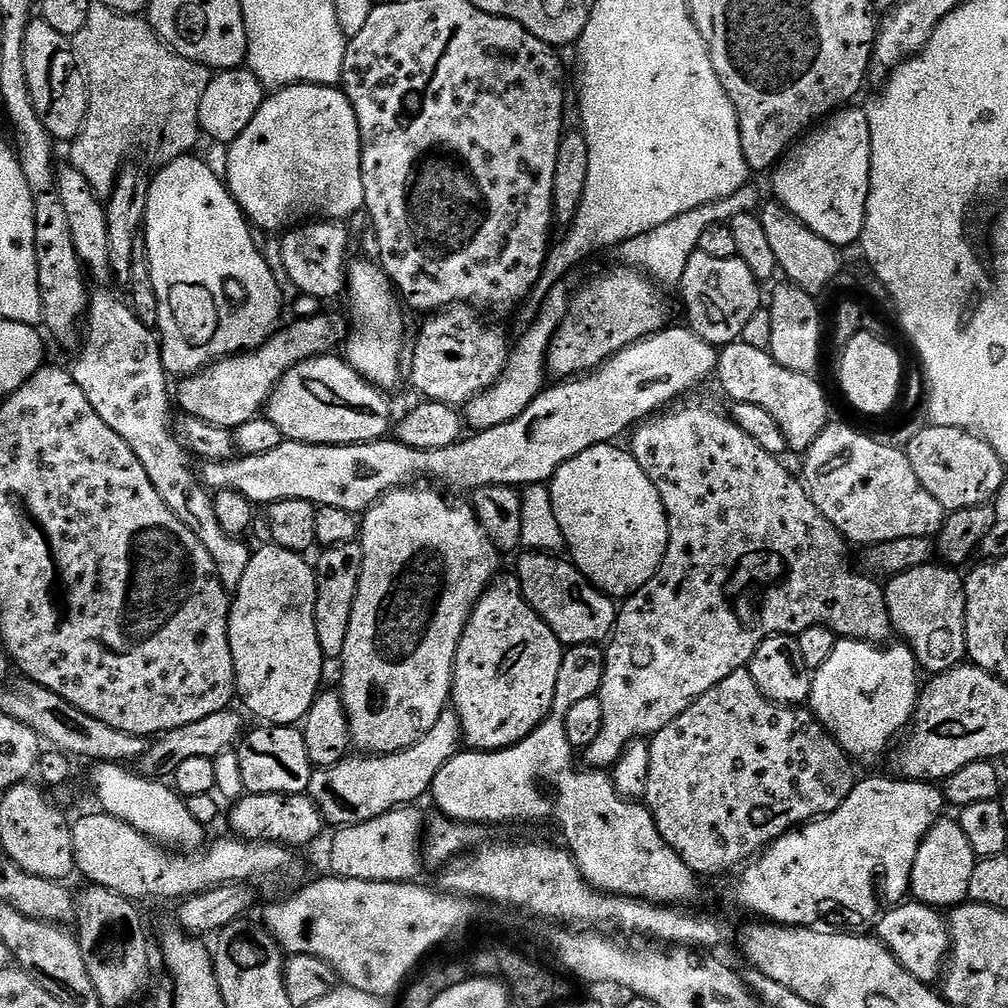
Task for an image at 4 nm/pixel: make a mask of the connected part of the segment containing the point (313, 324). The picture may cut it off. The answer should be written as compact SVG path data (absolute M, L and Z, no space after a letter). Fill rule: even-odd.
M325 314L296 318L292 322L289 328L281 327L273 332L264 344L259 344L253 351L214 360L192 375L183 377L179 381L180 389L177 392L175 389L174 392L179 411L183 415L202 418L202 422L210 422L229 430L242 426L242 422L257 419L265 411L272 391L286 374L286 370L315 356L329 355L335 349L332 347L341 343L342 333L346 328L344 320L342 322L336 316Z

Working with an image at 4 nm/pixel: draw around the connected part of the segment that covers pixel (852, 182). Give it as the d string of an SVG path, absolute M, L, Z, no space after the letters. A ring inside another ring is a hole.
M845 106L827 117L826 122L813 127L795 146L788 149L772 176L772 192L775 203L780 204L794 218L798 218L814 234L826 238L841 250L847 244L856 244L864 232L866 202L870 190L870 126L867 111L862 107Z

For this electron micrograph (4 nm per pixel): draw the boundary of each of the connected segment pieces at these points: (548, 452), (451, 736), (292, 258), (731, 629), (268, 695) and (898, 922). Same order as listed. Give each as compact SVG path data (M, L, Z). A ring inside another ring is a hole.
M665 326L660 331L653 332L651 336L635 340L621 352L616 352L599 368L575 378L561 379L553 388L552 385L545 387L544 391L534 398L534 402L530 402L530 406L526 406L526 410L518 414L518 418L502 426L479 429L460 443L446 446L442 450L414 450L395 438L372 440L369 444L303 444L297 440L281 439L280 444L266 454L241 455L231 460L205 463L202 479L204 487L213 493L236 491L244 495L253 506L267 506L279 500L305 500L322 508L338 506L338 510L357 514L367 512L385 492L415 485L423 481L420 480L423 476L429 476L432 479L429 481L439 482L441 485L449 484L452 487L449 489L452 490L475 490L489 488L495 484L547 485L554 473L566 462L570 462L570 458L582 454L582 450L619 441L618 438L624 431L627 433L637 422L671 405L675 396L683 397L688 394L683 392L698 387L703 380L711 381L716 370L717 355L717 345L698 338L698 334L694 334L691 328Z
M446 710L434 730L406 750L385 756L349 754L334 766L315 769L308 783L307 795L312 797L329 825L349 828L352 824L378 818L395 808L415 805L415 800L423 796L425 799L432 791L438 770L442 770L442 766L446 766L446 762L450 762L450 758L454 758L461 748L460 720L455 711Z
M305 222L283 233L280 260L284 263L284 272L289 282L297 288L297 293L327 302L345 291L350 263L347 231L349 229L340 222Z
M685 399L681 408L669 407L651 418L645 419L631 433L632 445L630 451L632 457L646 470L646 478L654 482L658 494L662 498L662 506L668 515L668 545L666 554L658 566L658 570L646 582L646 586L633 592L619 605L616 614L616 626L612 629L612 635L606 644L604 652L604 673L600 679L599 698L602 702L602 730L598 738L590 742L590 746L583 749L582 760L589 769L608 770L615 764L616 759L624 752L625 746L637 738L651 738L657 732L661 732L667 724L674 722L678 714L682 714L693 702L706 690L718 686L730 674L734 674L739 668L747 668L752 661L752 655L758 650L758 646L768 636L799 636L802 630L810 630L810 626L825 624L837 637L845 640L864 640L867 644L883 645L889 635L893 635L892 619L886 606L884 588L876 580L855 572L844 561L844 548L846 541L840 531L829 522L814 506L808 489L804 487L799 475L792 476L792 472L783 463L781 457L770 454L746 434L746 430L739 428L731 415L724 412L712 400L688 400Z
M269 543L268 548L260 548L251 553L248 558L248 565L245 566L244 571L239 573L236 584L236 596L231 597L230 607L228 610L228 641L230 642L230 650L234 658L234 670L236 671L236 696L241 700L254 715L257 716L257 721L263 722L268 726L296 726L304 719L304 715L310 710L310 706L314 702L314 698L319 696L322 691L320 679L324 676L324 664L326 665L326 658L322 654L322 650L318 646L318 634L316 633L316 605L304 593L304 588L311 589L314 584L314 568L311 563L308 564L303 555L298 552L291 552L285 548L280 548L278 545Z
M900 902L889 908L892 909L890 909L888 913L885 911L883 915L879 917L878 923L875 925L875 928L877 927L877 933L875 932L875 935L878 937L880 943L890 950L890 954L893 958L897 960L908 973L926 985L935 985L936 975L938 975L938 980L950 955L950 937L948 935L947 919L945 919L937 909L929 906L929 904Z

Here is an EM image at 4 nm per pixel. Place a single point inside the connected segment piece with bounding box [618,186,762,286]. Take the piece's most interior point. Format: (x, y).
(662, 254)

